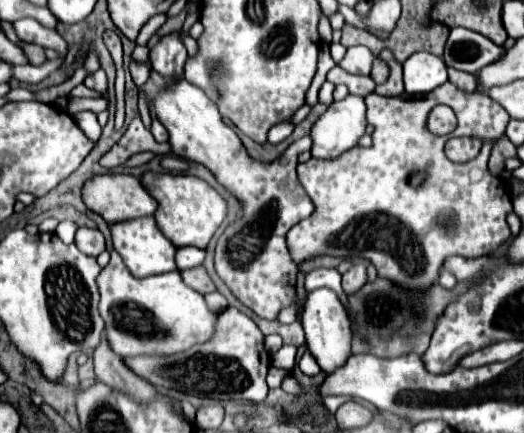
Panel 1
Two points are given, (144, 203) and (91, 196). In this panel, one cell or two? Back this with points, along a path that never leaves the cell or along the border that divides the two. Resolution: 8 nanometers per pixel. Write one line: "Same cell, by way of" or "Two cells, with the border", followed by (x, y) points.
Same cell, by way of (115, 192)

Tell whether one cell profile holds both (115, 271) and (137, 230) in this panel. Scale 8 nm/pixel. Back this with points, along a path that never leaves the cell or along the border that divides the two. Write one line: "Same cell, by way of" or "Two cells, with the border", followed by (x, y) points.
Two cells, with the border (114, 250), (120, 254), (126, 268), (135, 277), (155, 276), (156, 274), (173, 272), (177, 269)

